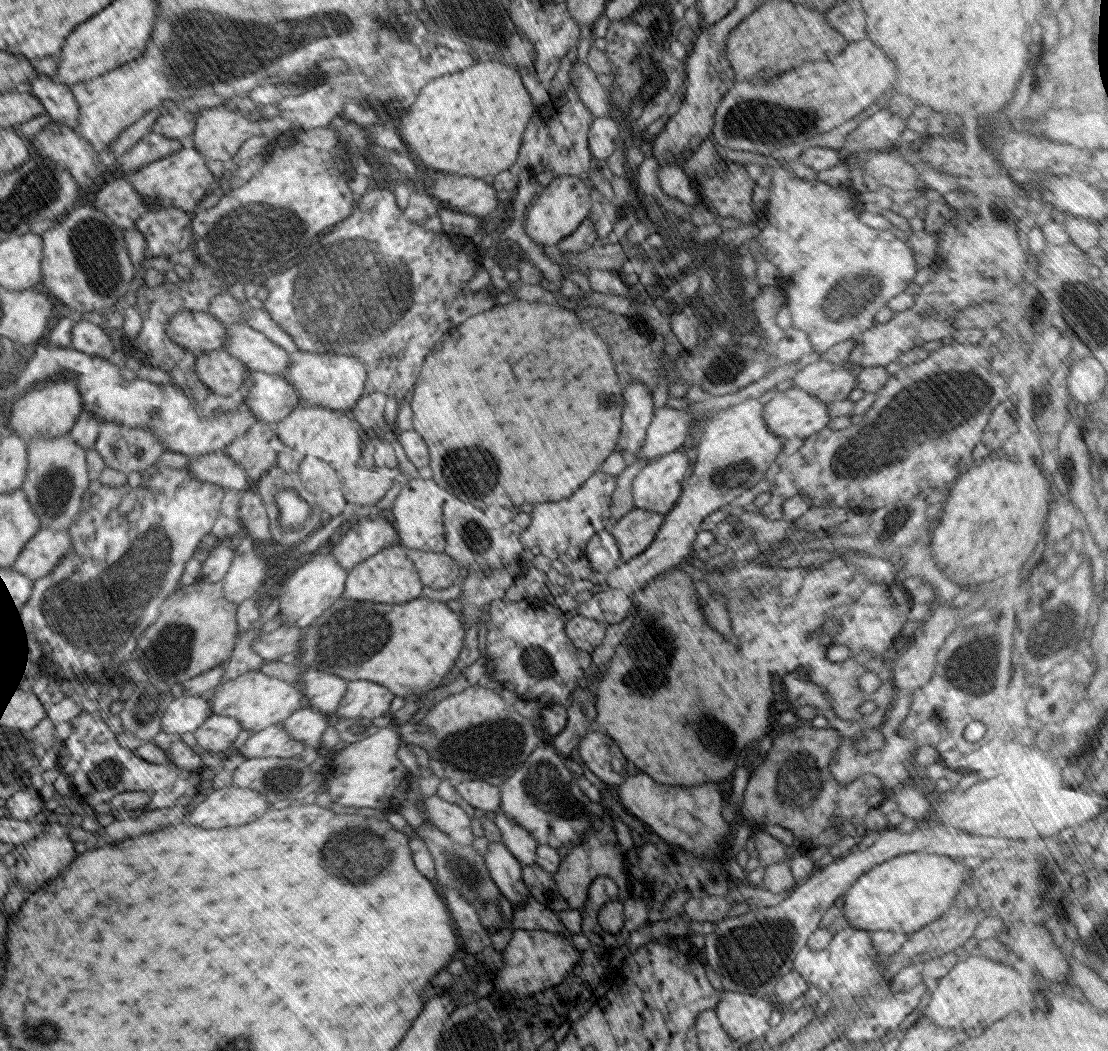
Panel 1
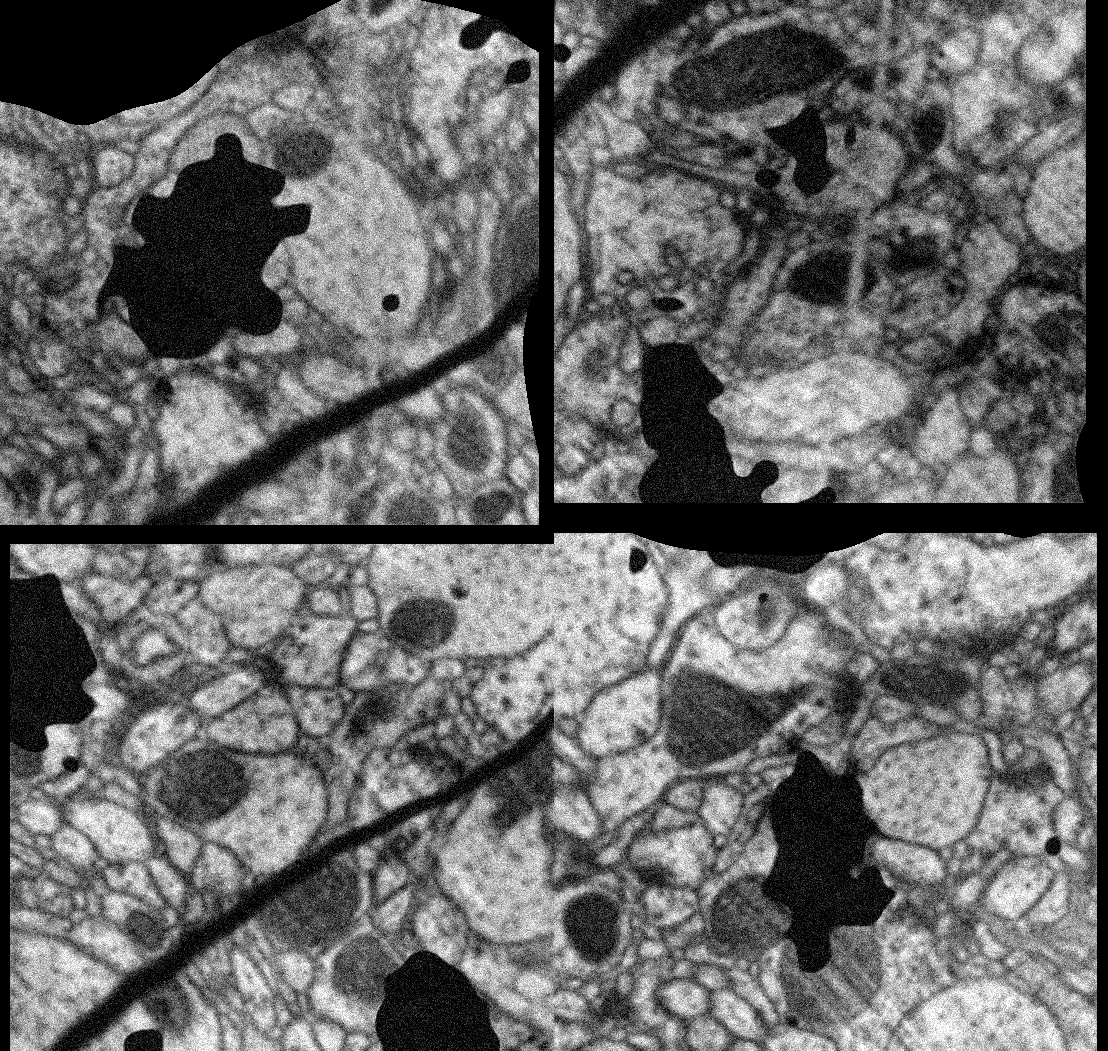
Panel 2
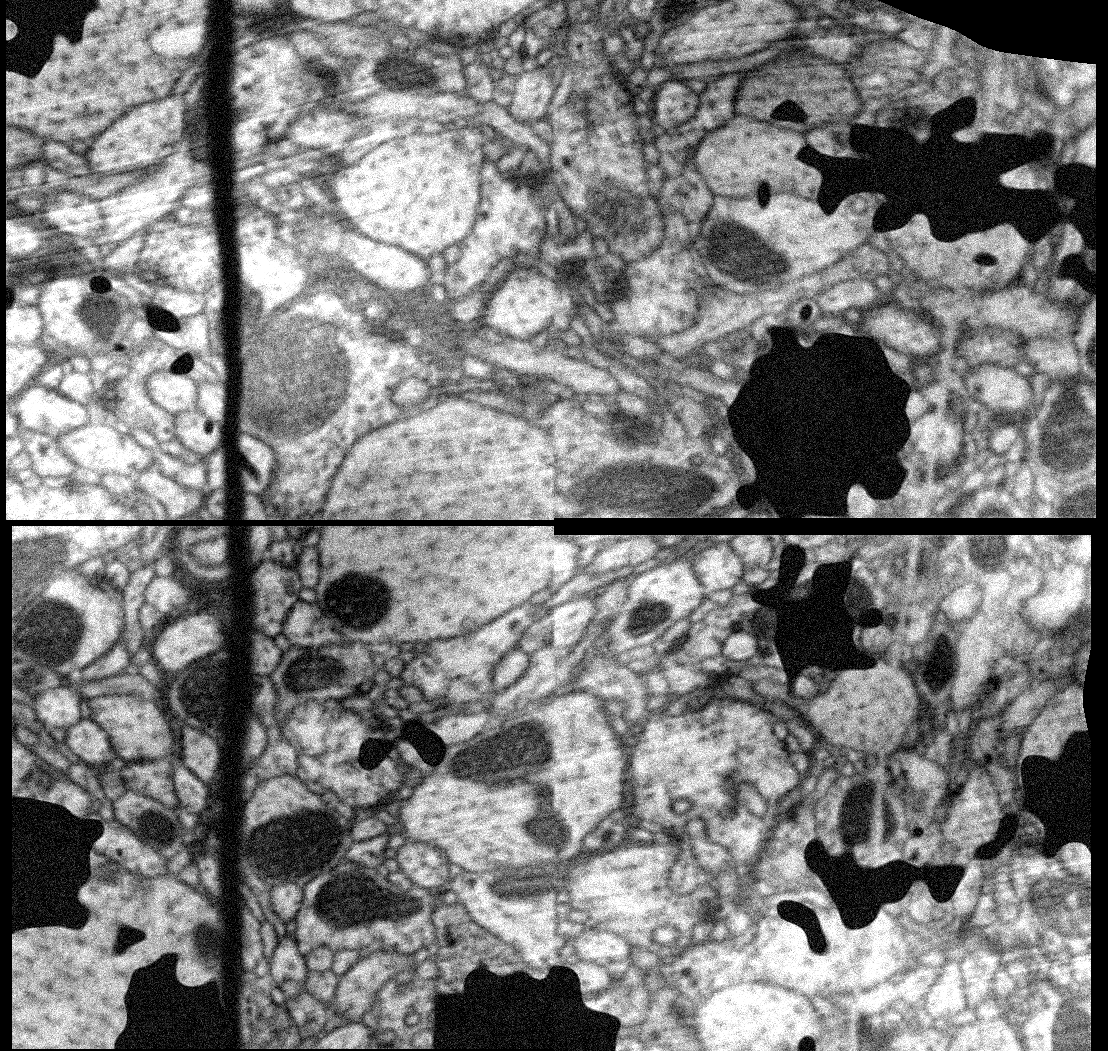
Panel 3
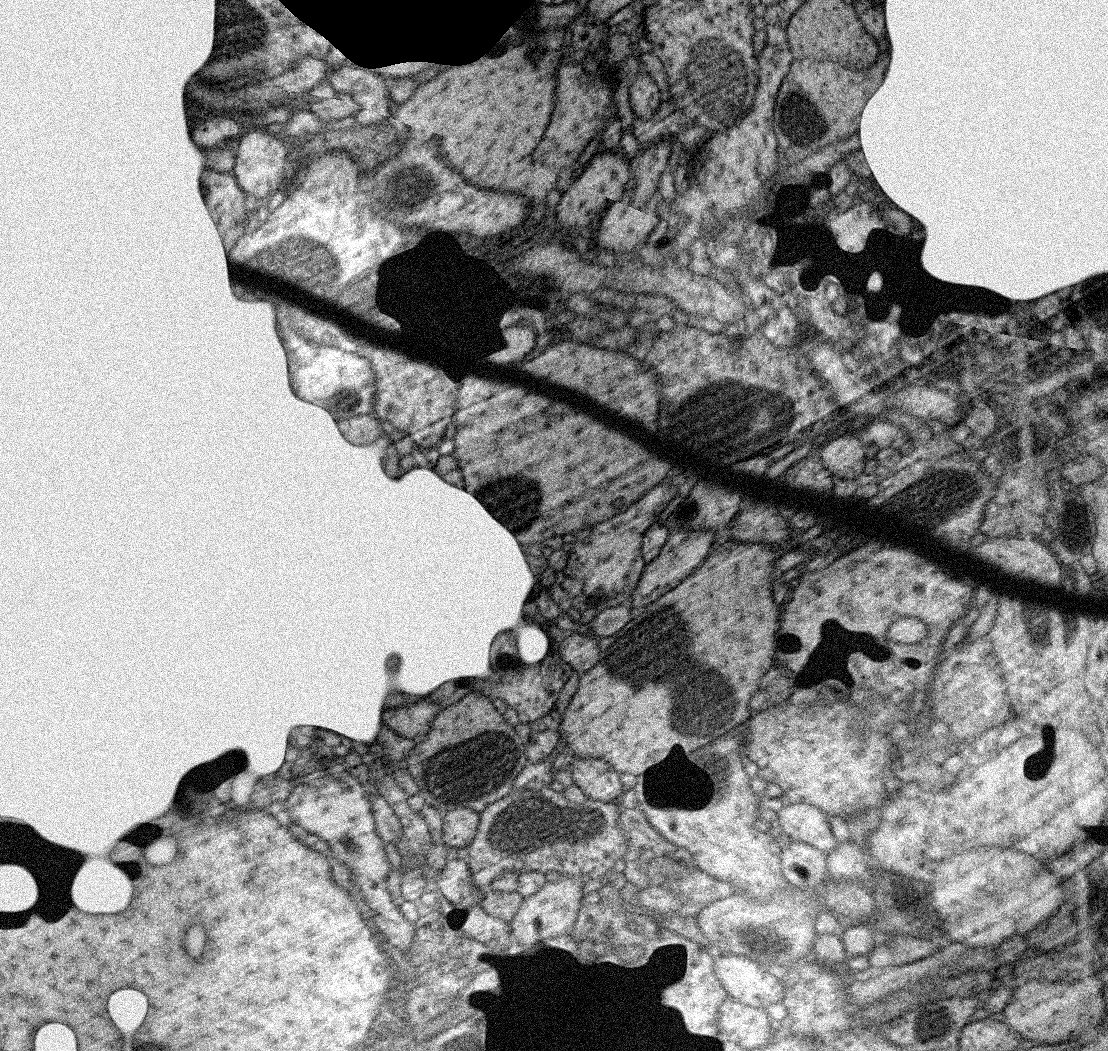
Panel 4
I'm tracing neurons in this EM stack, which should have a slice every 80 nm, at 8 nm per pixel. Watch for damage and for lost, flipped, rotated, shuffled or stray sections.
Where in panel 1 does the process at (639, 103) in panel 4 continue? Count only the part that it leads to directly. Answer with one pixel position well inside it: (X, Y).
(604, 135)

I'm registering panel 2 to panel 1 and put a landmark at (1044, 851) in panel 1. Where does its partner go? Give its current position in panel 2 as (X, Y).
(842, 457)

